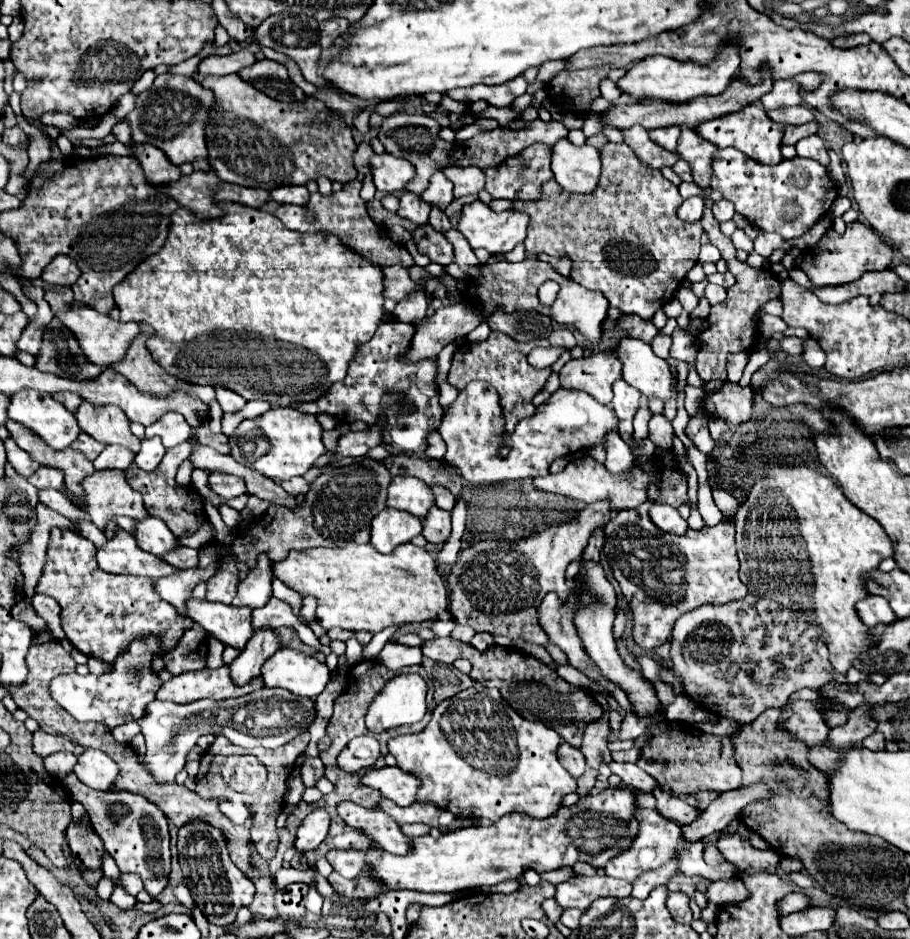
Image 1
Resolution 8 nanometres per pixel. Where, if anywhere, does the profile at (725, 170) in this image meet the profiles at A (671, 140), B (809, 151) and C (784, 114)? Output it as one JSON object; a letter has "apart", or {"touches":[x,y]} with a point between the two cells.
{"A":"apart","B":{"touches":[812,159]},"C":"apart"}

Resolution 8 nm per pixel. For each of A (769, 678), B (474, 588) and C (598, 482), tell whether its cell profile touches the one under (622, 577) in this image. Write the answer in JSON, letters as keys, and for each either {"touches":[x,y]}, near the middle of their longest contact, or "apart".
{"A":{"touches":[699,606]},"B":{"touches":[609,519]},"C":{"touches":[632,508]}}

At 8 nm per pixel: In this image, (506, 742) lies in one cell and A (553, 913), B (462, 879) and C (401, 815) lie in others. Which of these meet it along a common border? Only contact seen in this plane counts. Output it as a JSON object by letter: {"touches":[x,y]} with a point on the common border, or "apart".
{"A":"apart","B":{"touches":[528,815]},"C":{"touches":[431,802]}}

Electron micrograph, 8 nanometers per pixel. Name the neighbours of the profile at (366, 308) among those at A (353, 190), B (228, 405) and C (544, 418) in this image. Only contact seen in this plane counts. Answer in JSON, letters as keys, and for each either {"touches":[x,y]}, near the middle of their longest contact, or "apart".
{"A":{"touches":[342,242]},"B":{"touches":[234,392]},"C":"apart"}

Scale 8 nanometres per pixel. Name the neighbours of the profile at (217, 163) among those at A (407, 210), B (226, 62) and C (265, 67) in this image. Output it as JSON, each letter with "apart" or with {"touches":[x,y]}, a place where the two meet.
{"A":"apart","B":{"touches":[218,75]},"C":{"touches":[267,94]}}

